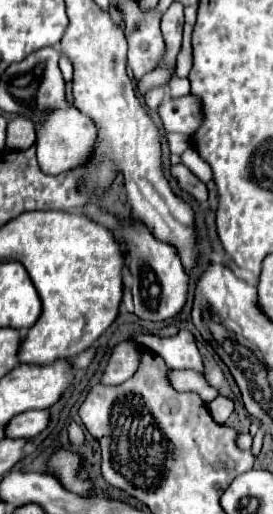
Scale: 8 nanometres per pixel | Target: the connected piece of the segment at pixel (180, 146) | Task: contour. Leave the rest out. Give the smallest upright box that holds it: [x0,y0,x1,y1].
[165,132,191,164]

